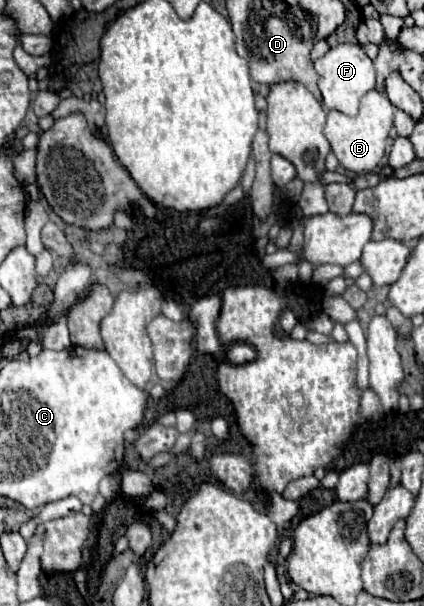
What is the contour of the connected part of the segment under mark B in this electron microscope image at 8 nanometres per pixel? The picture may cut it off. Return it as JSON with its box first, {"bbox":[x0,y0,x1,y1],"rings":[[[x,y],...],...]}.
{"bbox":[324,89,396,173],"rings":[[[372,89],[362,97],[360,113],[356,117],[348,117],[334,109],[328,113],[324,135],[330,141],[330,147],[344,169],[354,171],[354,173],[370,173],[382,163],[384,153],[386,153],[386,139],[392,129],[394,111],[396,107],[390,103],[384,91]]]}

